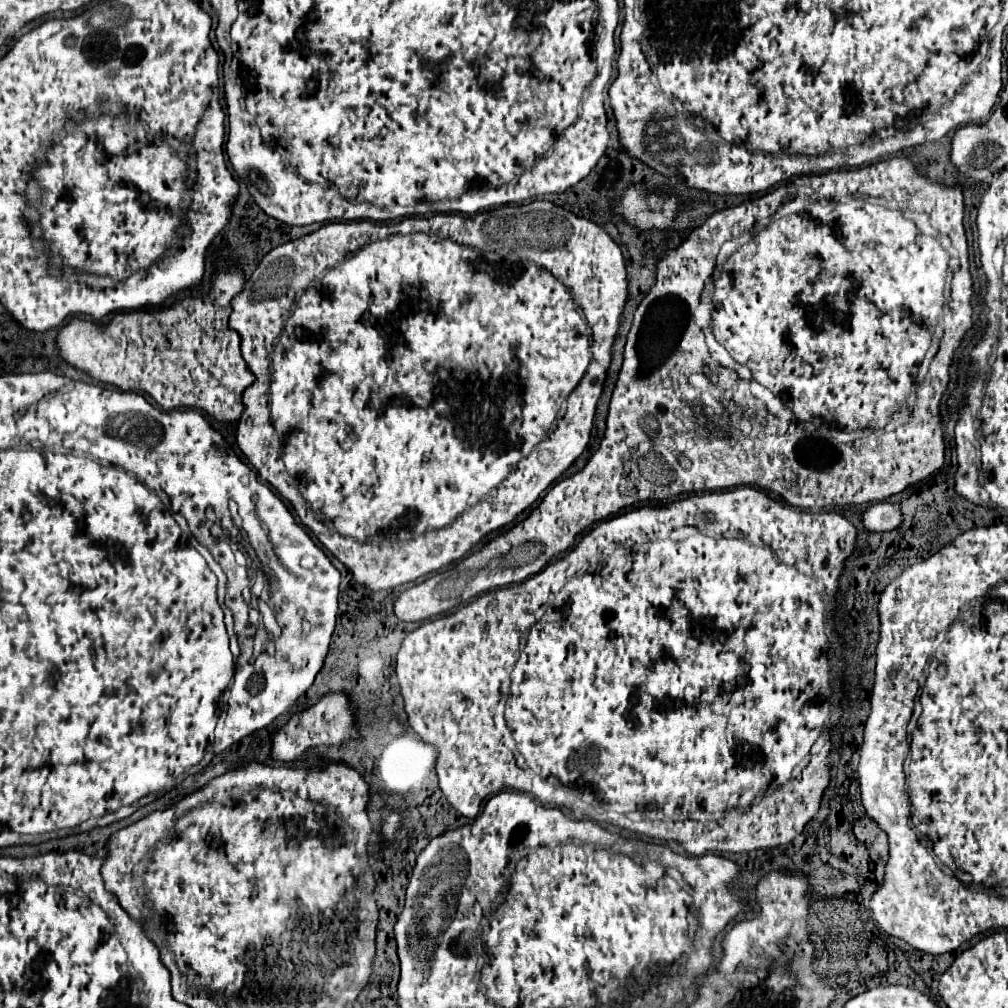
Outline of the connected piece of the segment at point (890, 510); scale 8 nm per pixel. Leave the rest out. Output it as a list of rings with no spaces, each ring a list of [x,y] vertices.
[[[876,502],[862,514],[862,524],[868,532],[886,532],[896,528],[902,522],[898,504]]]

